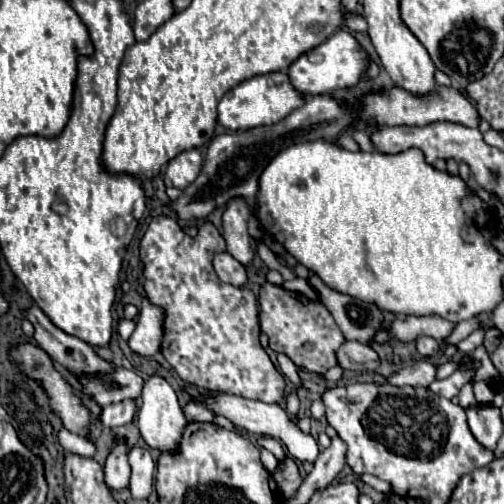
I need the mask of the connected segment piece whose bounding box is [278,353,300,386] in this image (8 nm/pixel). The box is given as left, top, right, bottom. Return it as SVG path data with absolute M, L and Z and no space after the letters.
M284 353L278 354L278 366L280 366L280 372L284 376L288 376L296 386L300 386L300 378L298 378L298 370L294 366L294 362L286 356Z

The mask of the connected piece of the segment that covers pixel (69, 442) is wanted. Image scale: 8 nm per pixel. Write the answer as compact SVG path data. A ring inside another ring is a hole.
M58 430L58 442L62 442L62 448L68 450L68 452L74 452L74 454L80 454L80 456L94 456L96 452L96 446L68 430Z

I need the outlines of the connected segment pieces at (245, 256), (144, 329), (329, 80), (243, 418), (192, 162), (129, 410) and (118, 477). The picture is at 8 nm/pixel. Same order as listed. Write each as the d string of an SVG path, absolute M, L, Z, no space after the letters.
M242 198L230 200L226 204L222 224L224 224L224 240L226 240L226 250L242 264L248 266L254 260L254 250L250 244L248 228L246 222L250 218L250 210Z
M144 298L140 312L142 314L136 322L136 330L132 332L128 344L140 356L154 356L160 352L162 344L162 310Z
M336 32L316 48L304 52L298 60L294 60L288 66L288 78L302 96L332 94L334 90L344 90L358 84L368 62L370 62L368 54L360 50L358 42L348 32Z
M210 394L206 408L210 408L214 414L222 414L226 416L234 426L246 430L248 434L260 434L260 436L272 436L276 440L280 440L282 444L286 444L290 456L294 460L300 462L316 462L316 458L320 456L320 448L318 448L318 440L312 434L302 432L292 418L288 418L286 410L280 408L278 404L266 404L266 402L258 402L258 400L248 400L248 398L240 398L240 396L230 396L230 394Z
M186 150L172 158L165 166L163 176L166 187L186 188L196 180L202 168L202 154L198 150Z
M128 398L126 402L116 402L116 404L110 404L110 406L102 408L100 420L108 428L124 426L124 424L130 424L132 422L132 418L136 414L136 408L138 408L138 400Z
M118 444L106 458L104 482L112 492L122 492L130 484L130 466L126 456L126 444Z

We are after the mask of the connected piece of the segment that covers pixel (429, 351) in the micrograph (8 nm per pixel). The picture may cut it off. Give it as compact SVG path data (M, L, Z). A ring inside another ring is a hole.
M422 336L422 338L416 340L416 348L422 356L434 356L434 354L440 352L440 342L430 338L430 336Z

